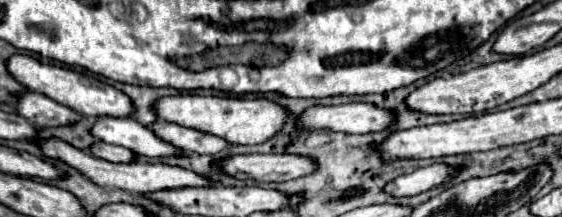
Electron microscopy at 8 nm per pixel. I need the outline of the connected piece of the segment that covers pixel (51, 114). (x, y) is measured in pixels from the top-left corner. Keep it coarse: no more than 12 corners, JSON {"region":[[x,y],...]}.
{"region":[[24,92],[16,110],[40,128],[82,120],[72,108]]}

